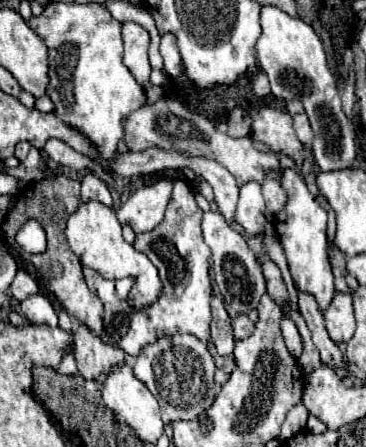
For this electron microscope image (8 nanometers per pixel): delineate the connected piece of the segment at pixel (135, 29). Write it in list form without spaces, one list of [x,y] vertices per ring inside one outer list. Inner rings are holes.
[[[122,22],[122,40],[124,40],[124,64],[134,74],[134,78],[146,88],[148,102],[156,102],[160,98],[160,88],[148,82],[150,64],[148,64],[148,48],[150,34],[136,22]]]

